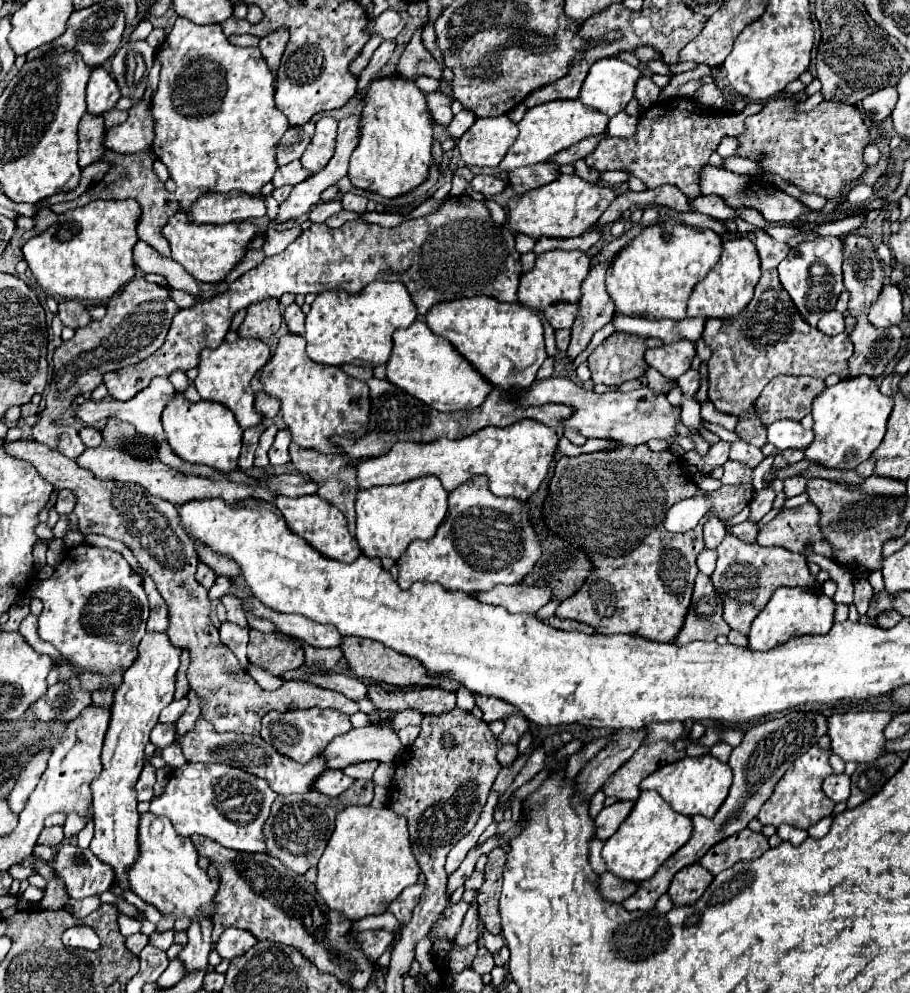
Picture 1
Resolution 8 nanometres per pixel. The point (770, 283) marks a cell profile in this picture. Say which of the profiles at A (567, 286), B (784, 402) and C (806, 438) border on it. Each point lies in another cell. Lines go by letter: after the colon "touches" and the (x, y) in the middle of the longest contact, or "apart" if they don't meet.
A: apart
B: touches (772, 379)
C: touches (766, 435)

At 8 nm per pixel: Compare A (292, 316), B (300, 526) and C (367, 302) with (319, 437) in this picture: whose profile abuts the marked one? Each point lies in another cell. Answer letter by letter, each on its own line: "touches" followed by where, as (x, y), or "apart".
A: touches (296, 334)
B: apart
C: touches (313, 359)

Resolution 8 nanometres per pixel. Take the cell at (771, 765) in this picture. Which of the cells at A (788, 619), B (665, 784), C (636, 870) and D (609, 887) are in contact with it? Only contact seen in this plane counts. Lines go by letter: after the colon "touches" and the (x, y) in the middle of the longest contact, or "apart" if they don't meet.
A: apart
B: touches (723, 800)
C: touches (674, 853)
D: touches (631, 895)

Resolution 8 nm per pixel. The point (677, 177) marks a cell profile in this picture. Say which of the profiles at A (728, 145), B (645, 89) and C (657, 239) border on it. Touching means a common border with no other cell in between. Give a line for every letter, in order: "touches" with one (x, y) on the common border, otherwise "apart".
A: touches (722, 139)
B: touches (652, 105)
C: apart

